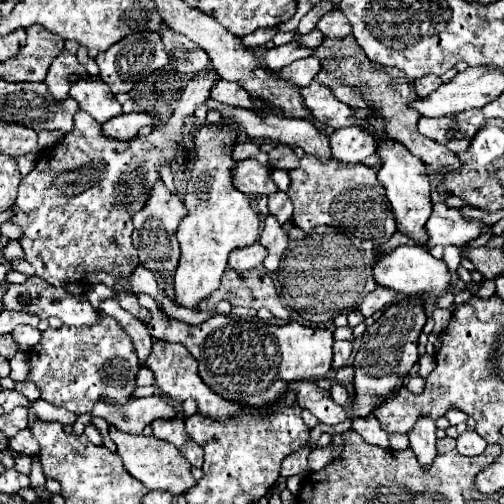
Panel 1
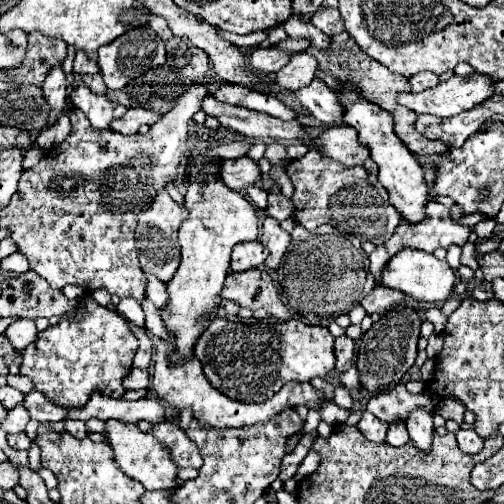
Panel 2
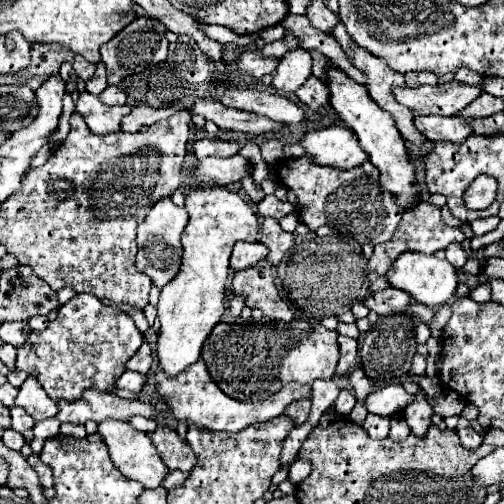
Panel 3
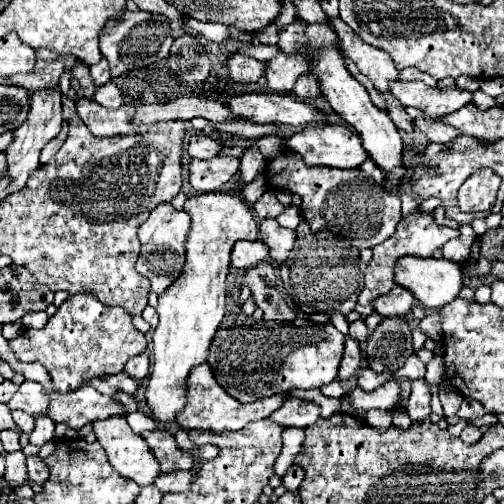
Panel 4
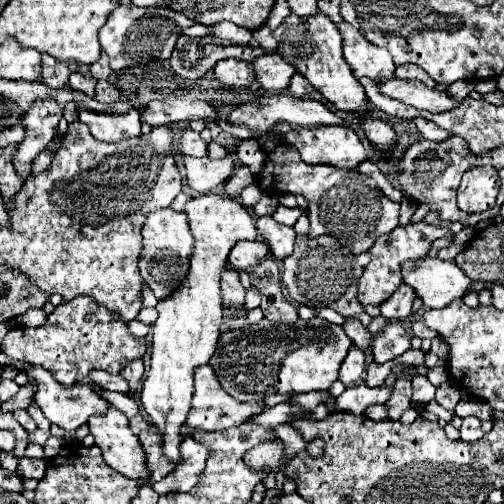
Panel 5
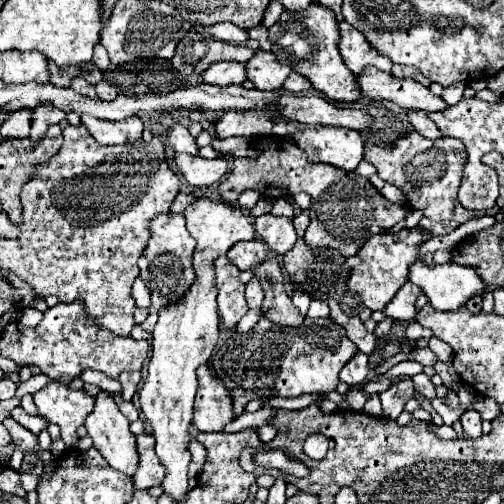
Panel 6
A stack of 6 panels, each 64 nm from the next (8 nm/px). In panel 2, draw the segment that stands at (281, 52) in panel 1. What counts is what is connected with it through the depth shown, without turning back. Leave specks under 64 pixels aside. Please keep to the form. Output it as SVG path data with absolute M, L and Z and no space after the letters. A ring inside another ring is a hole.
M258 48L254 50L250 56L248 56L248 66L252 72L256 72L258 76L262 74L270 74L270 72L278 72L284 64L288 64L292 54L286 54L286 52L278 52L278 50L272 50L272 48Z

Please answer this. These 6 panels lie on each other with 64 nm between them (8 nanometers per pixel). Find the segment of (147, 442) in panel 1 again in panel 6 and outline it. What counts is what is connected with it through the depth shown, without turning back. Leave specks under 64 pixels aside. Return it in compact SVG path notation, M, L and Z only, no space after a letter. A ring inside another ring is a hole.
M100 392L96 396L96 402L94 402L94 410L88 414L86 422L84 422L86 430L88 430L88 436L92 438L94 442L94 448L104 456L104 460L108 462L110 468L126 474L126 476L132 476L134 470L136 470L136 464L138 464L138 452L136 452L136 440L134 440L134 434L130 432L128 428L128 420L126 416L122 416L122 412L118 410L114 398L108 394L108 392Z

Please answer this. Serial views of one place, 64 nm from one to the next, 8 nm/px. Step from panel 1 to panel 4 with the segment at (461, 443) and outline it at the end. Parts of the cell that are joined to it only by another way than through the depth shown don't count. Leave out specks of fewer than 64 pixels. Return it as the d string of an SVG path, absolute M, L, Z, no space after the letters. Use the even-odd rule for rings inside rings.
M468 422L468 424L464 426L462 434L460 434L460 440L462 440L464 444L476 444L480 438L482 438L482 430L480 430L476 424L472 424L472 422Z

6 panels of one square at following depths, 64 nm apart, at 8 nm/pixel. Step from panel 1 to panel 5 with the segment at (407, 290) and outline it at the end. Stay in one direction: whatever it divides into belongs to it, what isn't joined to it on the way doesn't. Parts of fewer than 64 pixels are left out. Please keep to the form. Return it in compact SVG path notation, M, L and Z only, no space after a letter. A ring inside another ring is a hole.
M420 258L404 264L404 282L410 284L428 308L444 308L470 292L472 280L456 262Z

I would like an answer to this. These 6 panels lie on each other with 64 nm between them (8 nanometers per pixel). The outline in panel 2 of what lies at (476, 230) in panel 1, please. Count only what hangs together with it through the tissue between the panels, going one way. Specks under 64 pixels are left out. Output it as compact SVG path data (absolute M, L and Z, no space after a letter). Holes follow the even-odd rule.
M430 200L426 204L426 218L420 220L420 222L408 222L408 220L402 220L396 228L396 232L392 234L392 238L380 246L376 246L376 250L370 254L370 272L376 280L376 286L380 286L382 282L382 272L388 264L388 260L392 256L396 256L396 252L404 250L404 248L416 248L416 250L428 250L430 254L436 250L436 248L448 248L452 244L458 244L458 246L464 246L468 242L468 236L470 236L472 228L466 228L466 226L460 226L460 224L454 224L452 218L450 218L450 208Z

